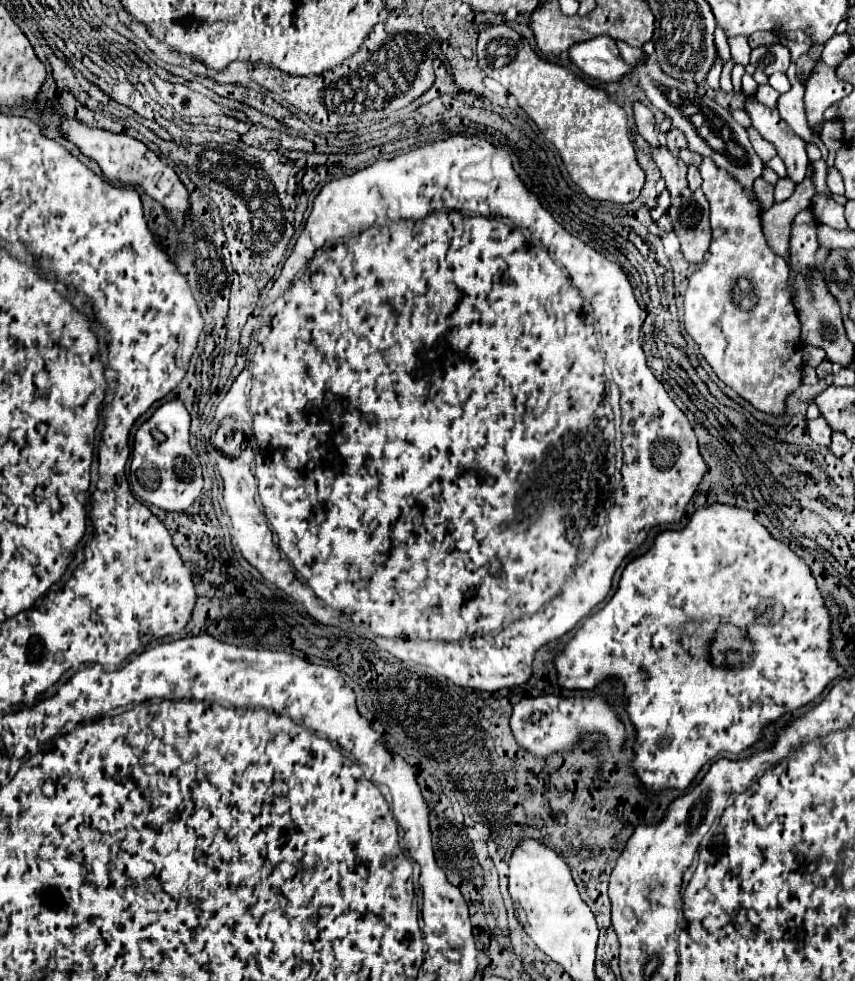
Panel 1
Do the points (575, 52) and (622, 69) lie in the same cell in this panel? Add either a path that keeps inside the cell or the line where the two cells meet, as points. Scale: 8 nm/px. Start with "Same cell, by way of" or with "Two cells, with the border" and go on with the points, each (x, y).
Same cell, by way of (612, 58)

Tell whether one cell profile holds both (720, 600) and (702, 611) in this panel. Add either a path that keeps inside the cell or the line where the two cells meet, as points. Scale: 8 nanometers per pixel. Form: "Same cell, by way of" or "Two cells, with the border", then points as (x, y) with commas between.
Same cell, by way of (711, 602)

